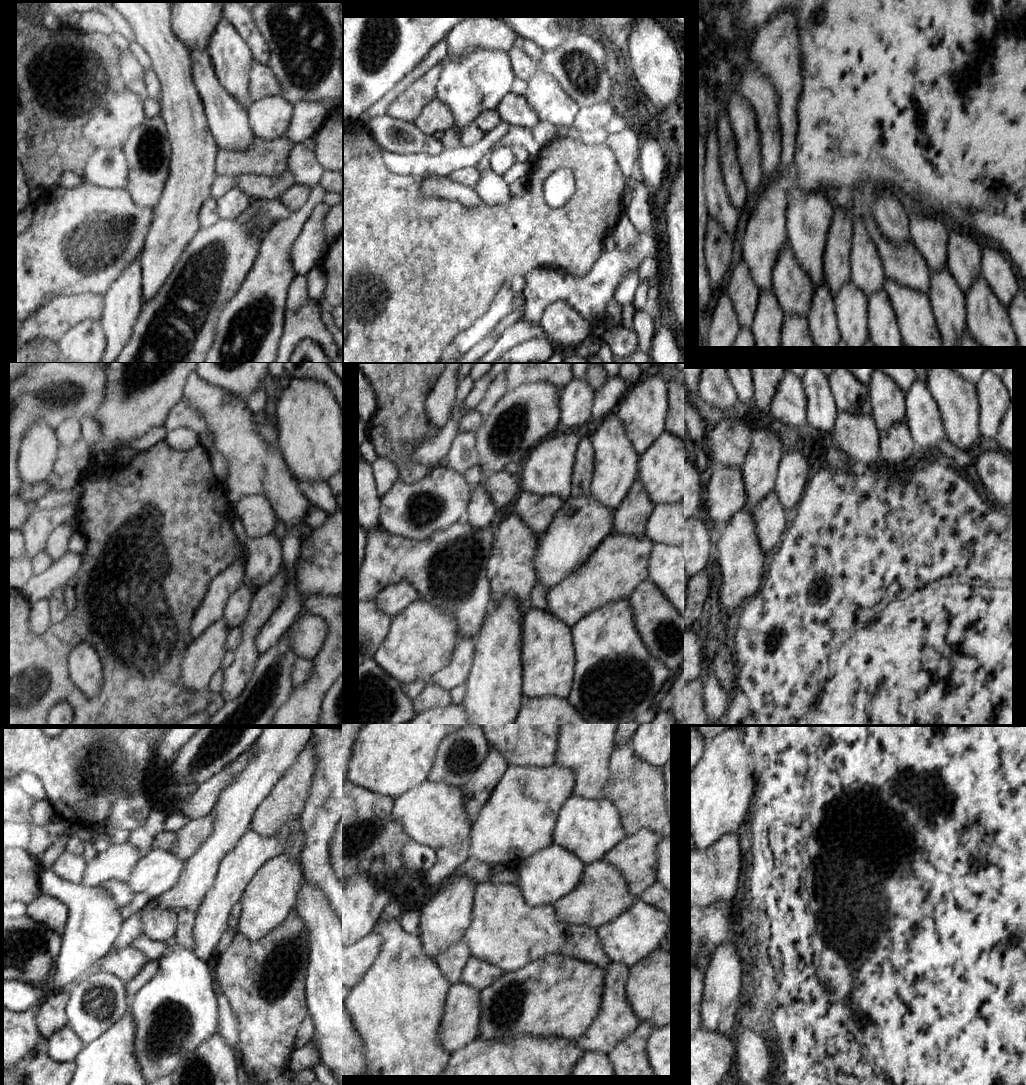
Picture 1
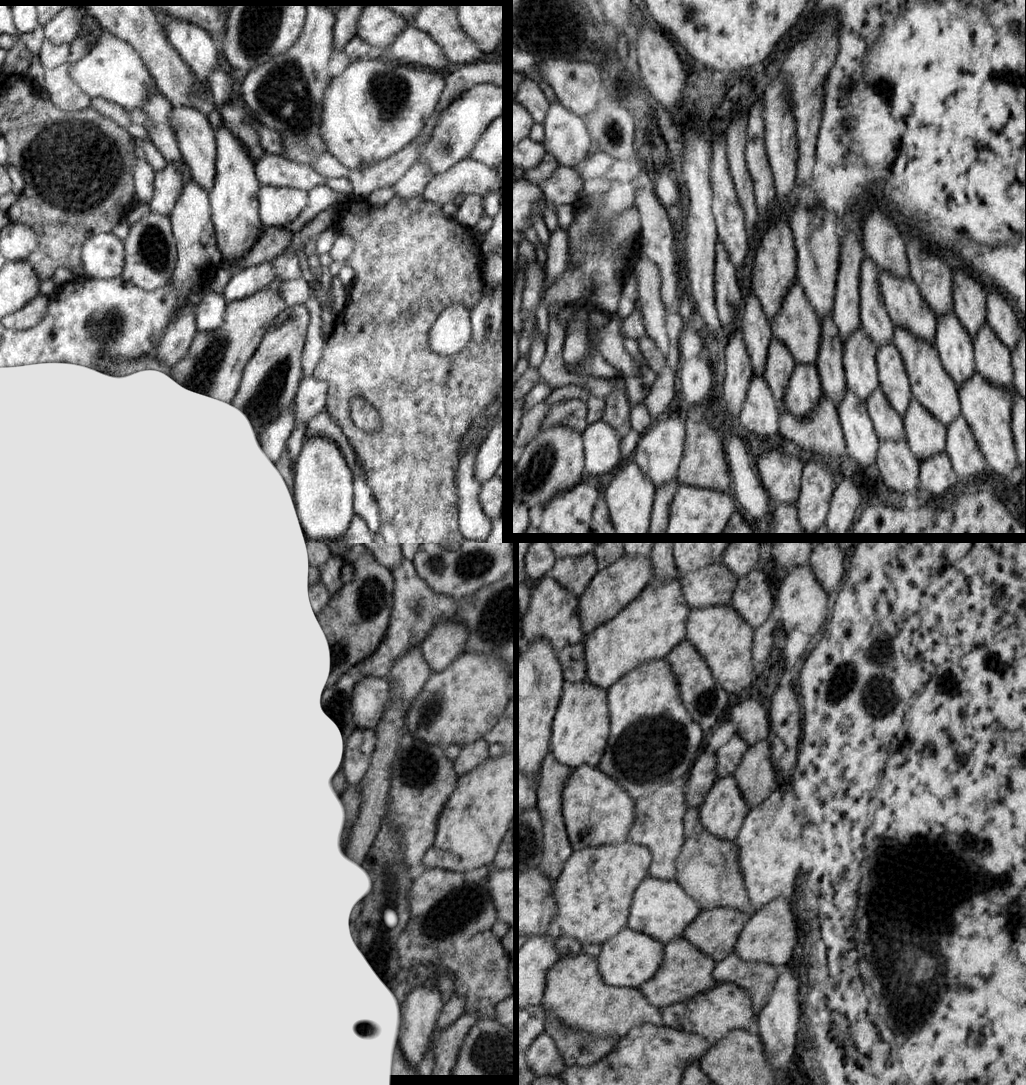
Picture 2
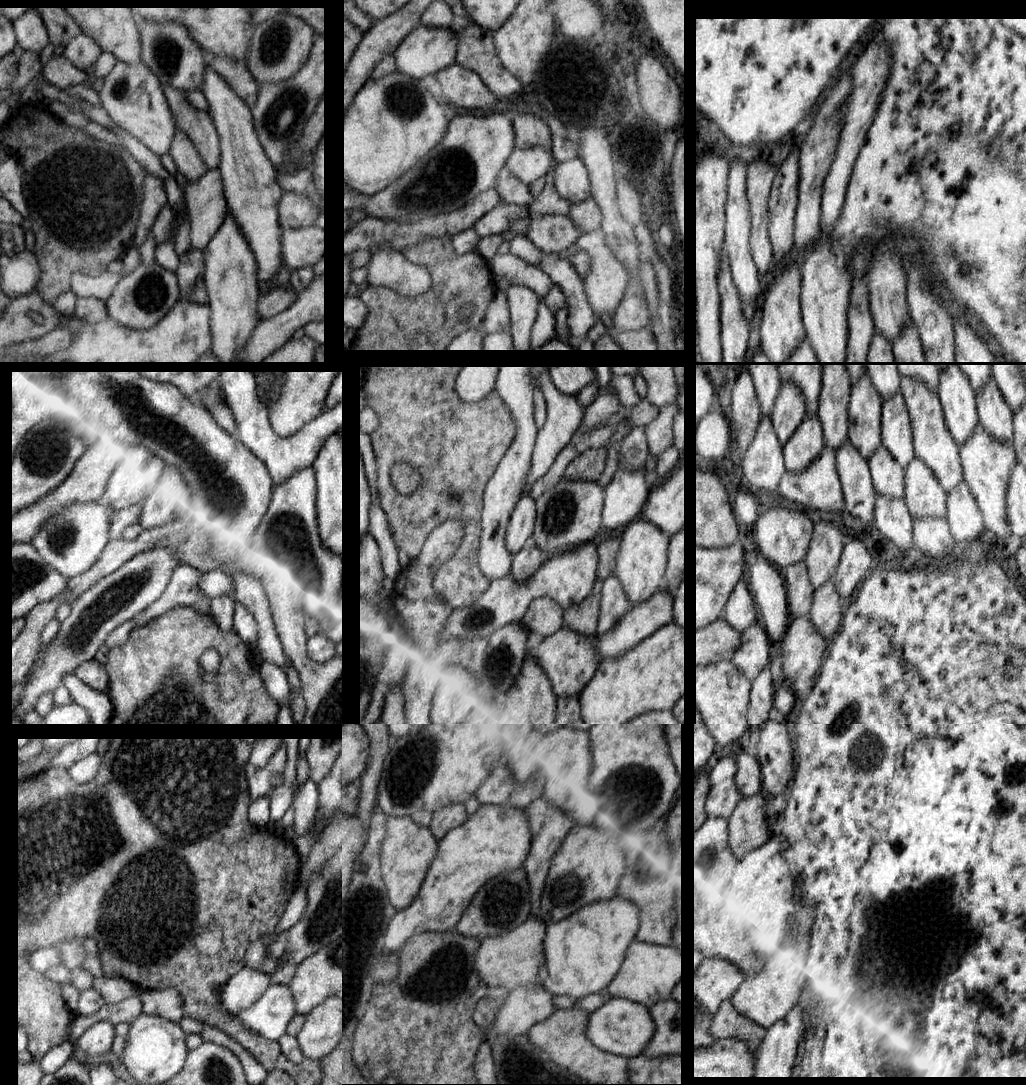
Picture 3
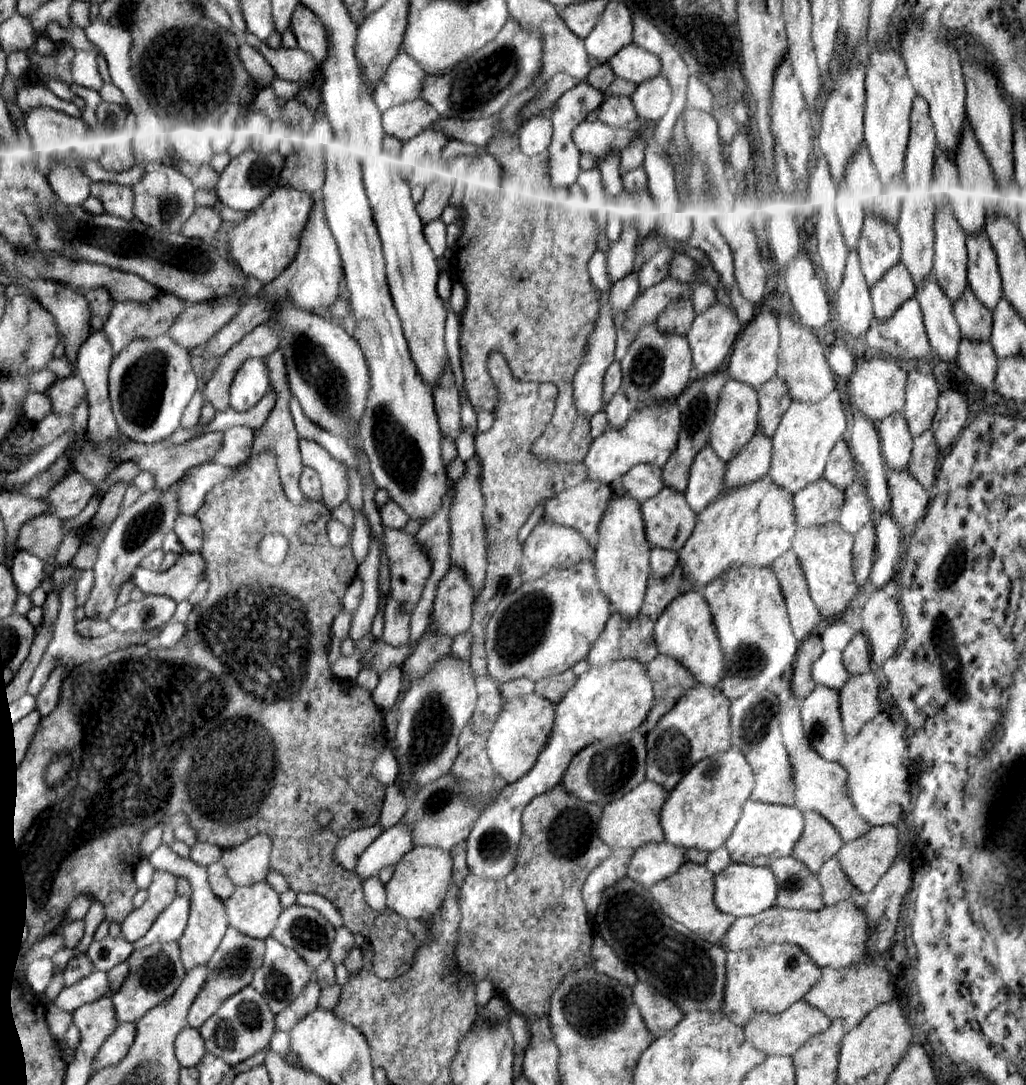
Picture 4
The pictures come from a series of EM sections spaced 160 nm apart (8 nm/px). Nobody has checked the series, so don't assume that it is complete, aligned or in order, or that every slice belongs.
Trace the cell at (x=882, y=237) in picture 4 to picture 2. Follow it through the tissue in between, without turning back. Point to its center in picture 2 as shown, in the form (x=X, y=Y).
(x=781, y=364)

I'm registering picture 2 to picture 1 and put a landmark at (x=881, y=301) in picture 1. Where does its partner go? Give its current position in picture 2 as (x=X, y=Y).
(x=898, y=370)

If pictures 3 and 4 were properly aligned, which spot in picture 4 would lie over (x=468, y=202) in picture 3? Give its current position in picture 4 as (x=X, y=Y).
(x=544, y=88)

